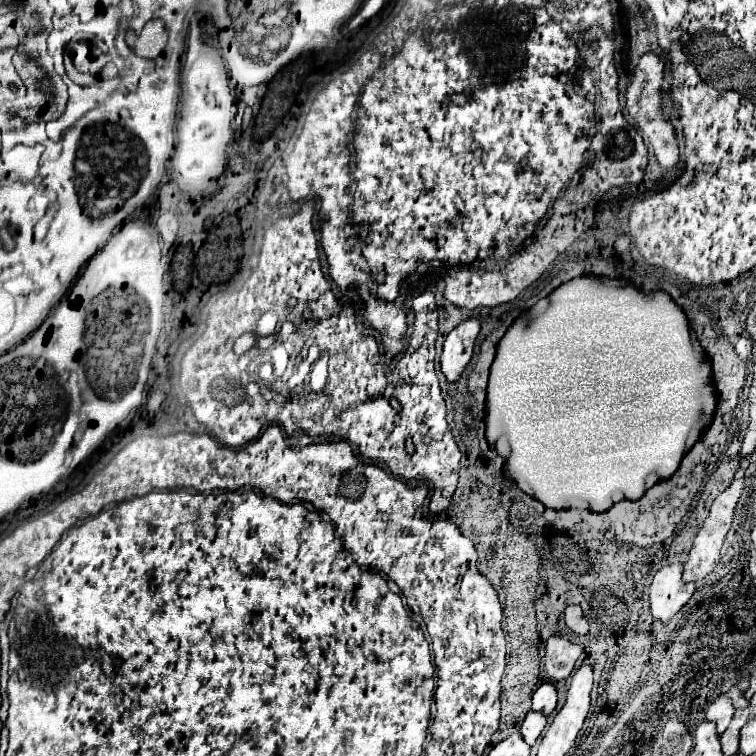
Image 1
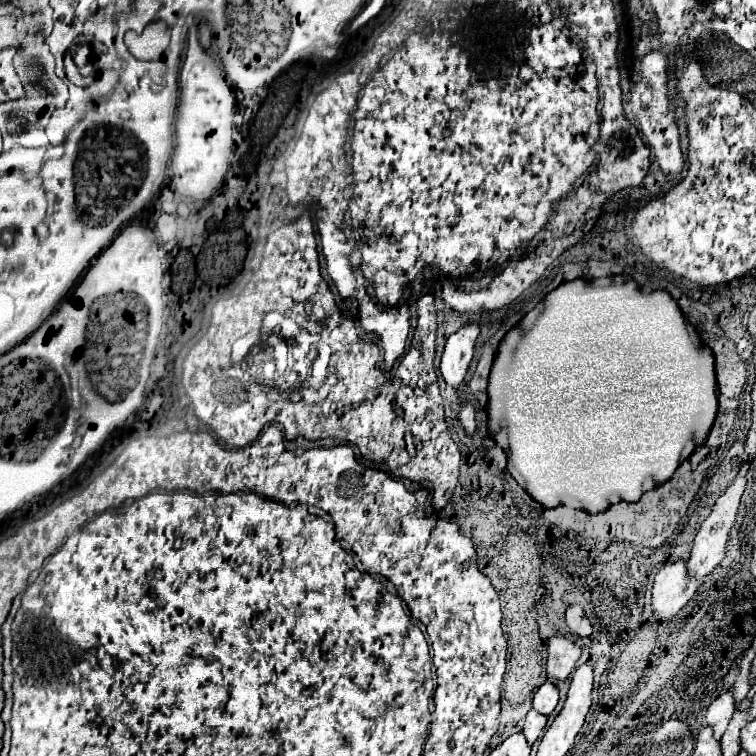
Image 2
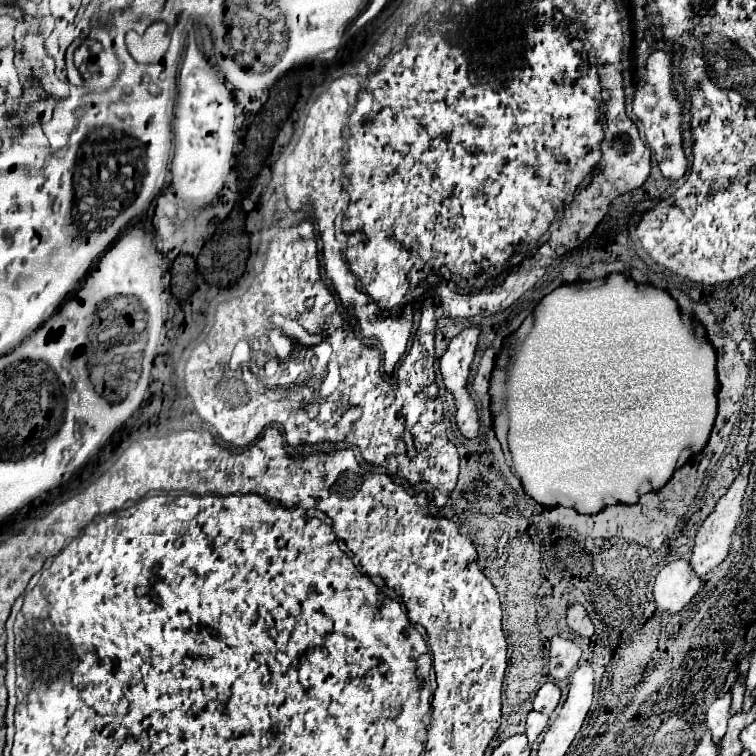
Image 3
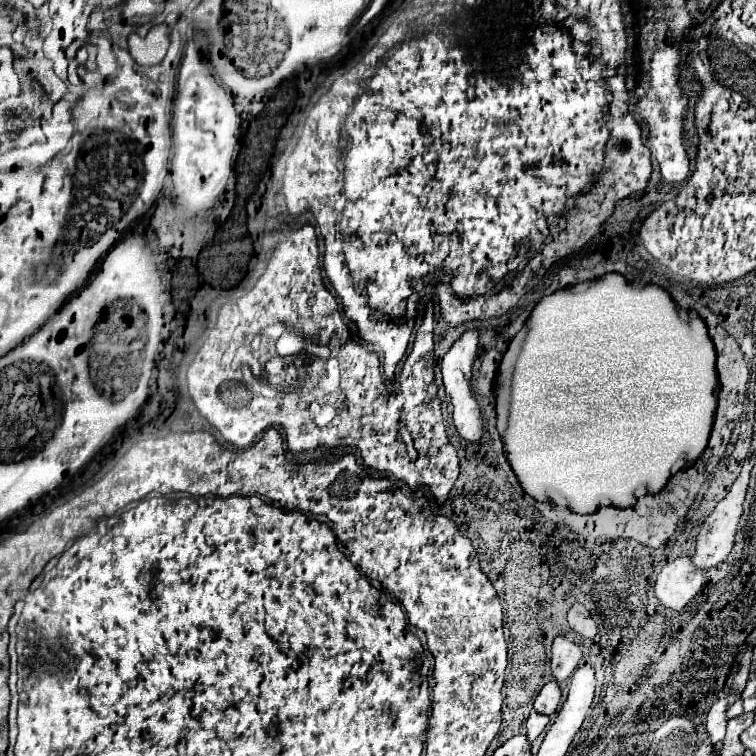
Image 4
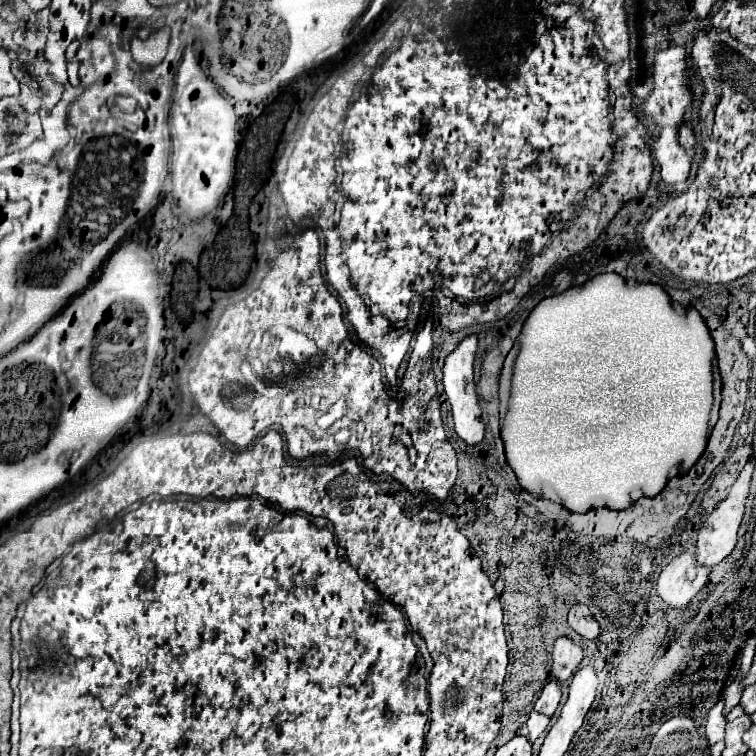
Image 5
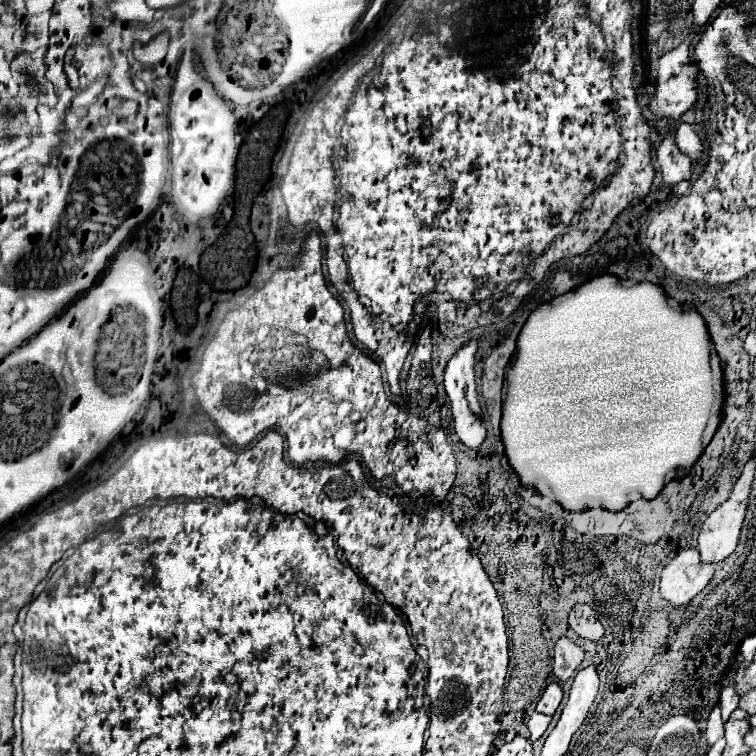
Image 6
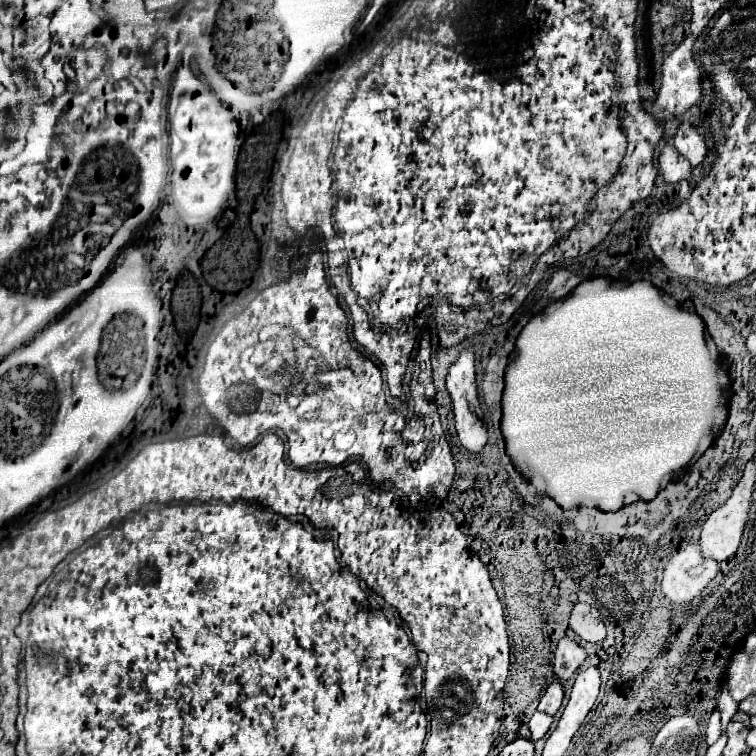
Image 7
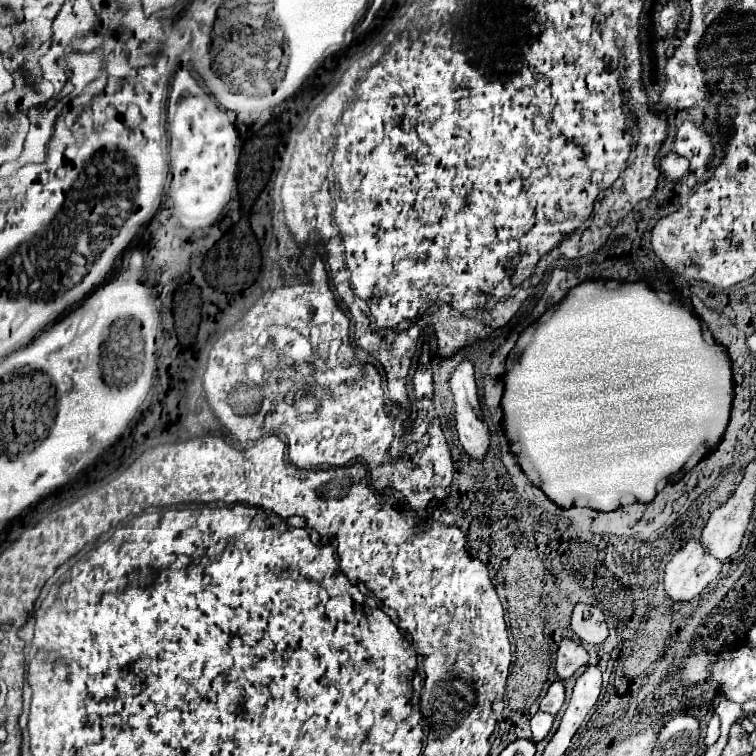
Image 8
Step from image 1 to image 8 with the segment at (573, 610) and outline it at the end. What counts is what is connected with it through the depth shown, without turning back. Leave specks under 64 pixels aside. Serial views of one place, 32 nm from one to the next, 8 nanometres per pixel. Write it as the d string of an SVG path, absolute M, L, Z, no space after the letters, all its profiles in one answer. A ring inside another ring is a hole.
M576 604L572 618L570 618L570 626L580 640L590 642L590 644L600 644L608 636L604 614L596 606Z

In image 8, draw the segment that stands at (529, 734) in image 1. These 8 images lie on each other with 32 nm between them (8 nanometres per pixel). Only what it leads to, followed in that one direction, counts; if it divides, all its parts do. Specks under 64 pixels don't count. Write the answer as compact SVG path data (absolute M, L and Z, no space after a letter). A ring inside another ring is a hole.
M536 712L530 720L530 728L532 728L532 740L538 742L538 740L544 740L552 728L552 722L554 722L554 716L552 714L544 714L544 712Z

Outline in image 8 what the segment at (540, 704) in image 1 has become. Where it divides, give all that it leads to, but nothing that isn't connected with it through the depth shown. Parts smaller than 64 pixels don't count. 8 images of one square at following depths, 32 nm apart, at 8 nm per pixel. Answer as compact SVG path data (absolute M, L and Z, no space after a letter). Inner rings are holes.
M554 682L554 684L550 684L546 696L542 698L540 710L556 716L558 710L560 710L560 706L562 706L562 702L564 702L564 684L562 682Z

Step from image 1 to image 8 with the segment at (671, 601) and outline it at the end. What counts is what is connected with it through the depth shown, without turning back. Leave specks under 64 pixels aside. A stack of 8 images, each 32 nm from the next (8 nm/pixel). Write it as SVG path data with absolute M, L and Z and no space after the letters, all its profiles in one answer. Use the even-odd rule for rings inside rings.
M700 542L682 546L664 570L664 590L674 602L688 602L698 596L718 574L722 562L708 556Z

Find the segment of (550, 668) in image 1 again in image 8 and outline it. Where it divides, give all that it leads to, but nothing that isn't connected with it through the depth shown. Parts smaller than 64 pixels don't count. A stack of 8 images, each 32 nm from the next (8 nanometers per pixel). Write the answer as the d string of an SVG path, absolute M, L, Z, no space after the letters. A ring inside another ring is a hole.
M564 638L556 652L556 674L560 680L568 680L580 666L588 662L588 652L574 640Z

